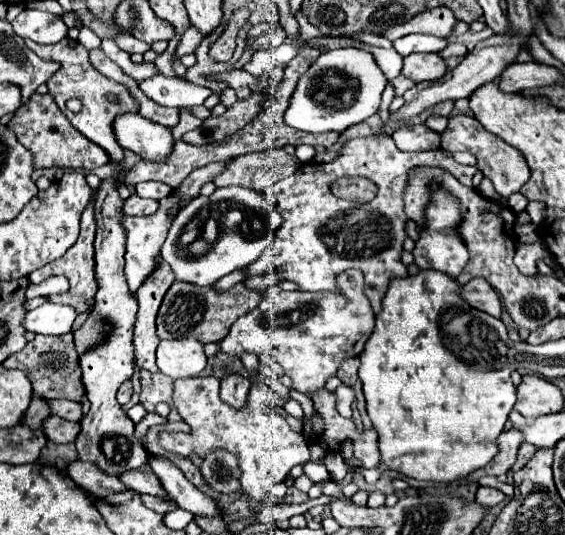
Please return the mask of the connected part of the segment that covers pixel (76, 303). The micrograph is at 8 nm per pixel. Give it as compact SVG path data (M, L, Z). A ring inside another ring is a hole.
M94 189L94 195L92 195L92 201L88 203L88 207L84 209L82 213L82 223L80 223L80 237L78 241L64 253L64 257L44 265L42 269L36 269L32 275L30 275L30 281L32 283L40 283L44 281L46 277L50 275L64 275L68 281L70 281L70 291L64 293L64 295L54 295L52 301L54 303L66 303L66 305L72 305L74 309L78 309L78 313L86 311L88 303L94 303L94 295L96 295L96 281L94 281L94 203L96 203L96 193L98 189Z

